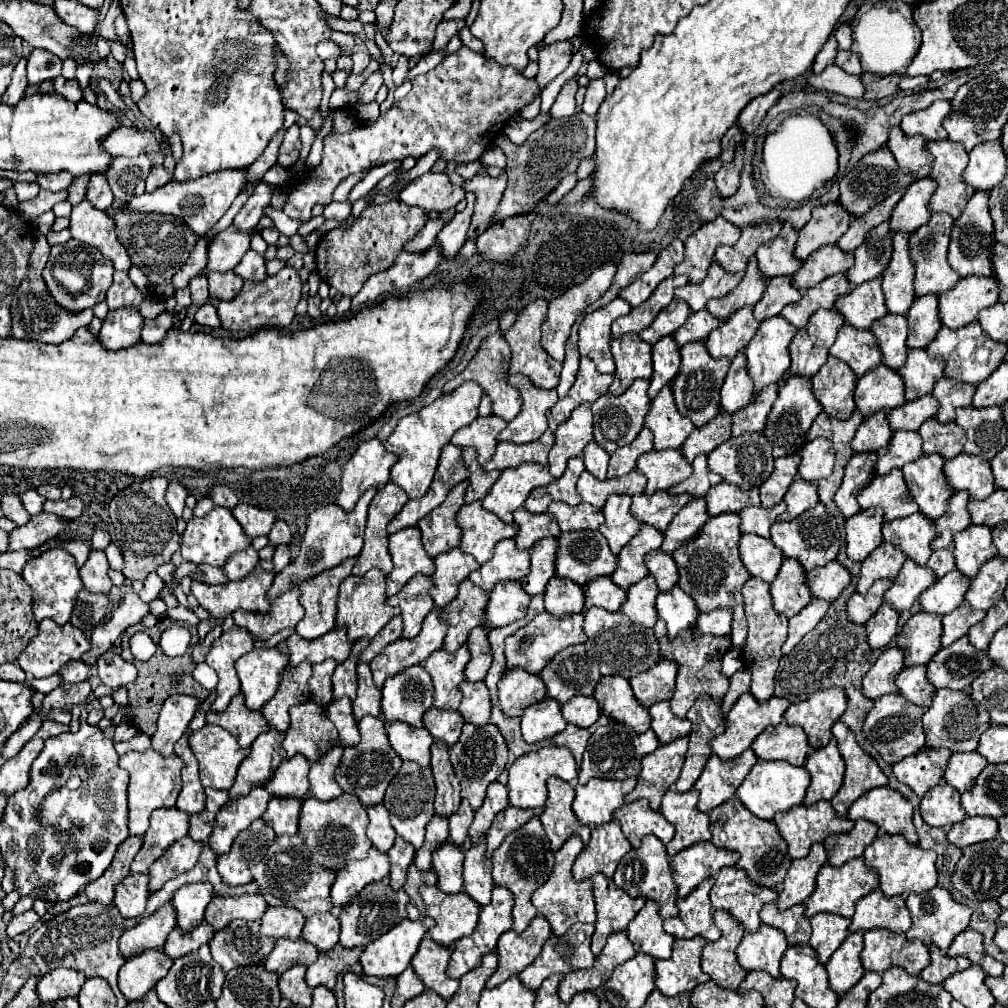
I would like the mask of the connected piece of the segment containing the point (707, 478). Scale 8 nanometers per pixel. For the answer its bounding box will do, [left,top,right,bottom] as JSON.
[670,455,722,497]

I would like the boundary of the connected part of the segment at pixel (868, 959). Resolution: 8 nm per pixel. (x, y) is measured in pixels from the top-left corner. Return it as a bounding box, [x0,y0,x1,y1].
[860,929,930,975]

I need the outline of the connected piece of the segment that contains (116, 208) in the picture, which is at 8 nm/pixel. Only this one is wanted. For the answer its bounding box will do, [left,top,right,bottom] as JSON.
[106,201,196,301]

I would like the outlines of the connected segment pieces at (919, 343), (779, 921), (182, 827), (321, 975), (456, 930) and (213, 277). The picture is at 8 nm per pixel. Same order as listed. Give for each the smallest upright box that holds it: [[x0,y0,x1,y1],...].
[[908,295,942,349],[760,903,812,945],[132,807,190,873],[306,945,362,989],[420,885,480,945],[208,271,242,301]]

